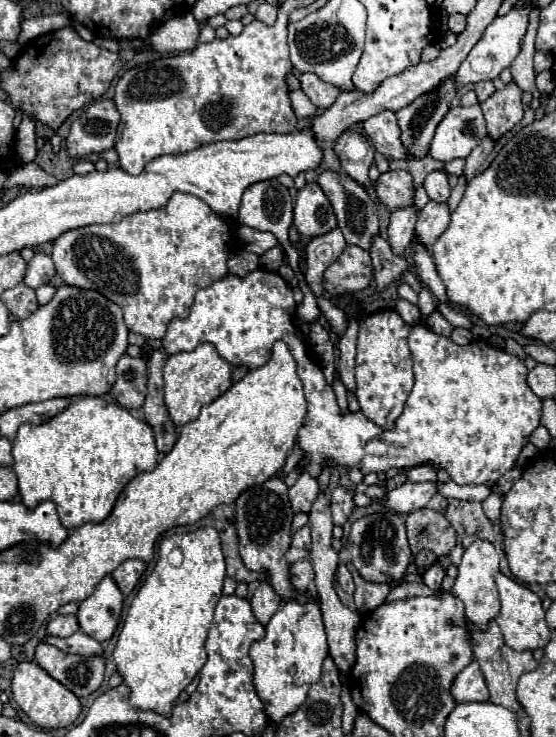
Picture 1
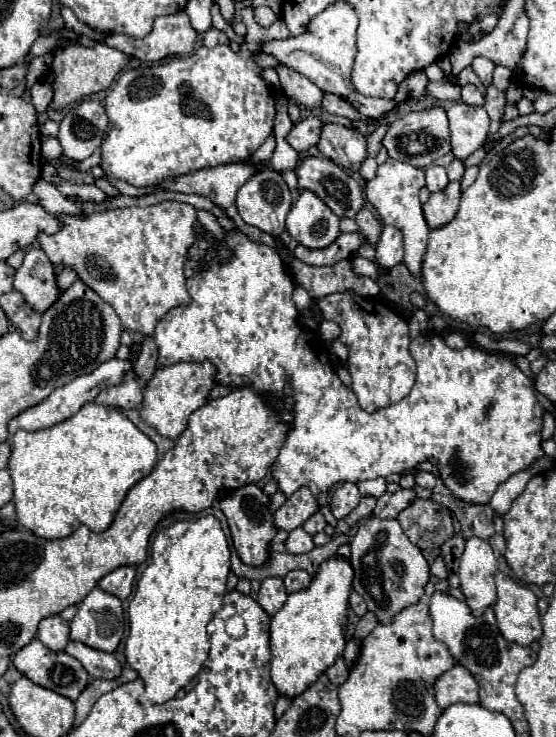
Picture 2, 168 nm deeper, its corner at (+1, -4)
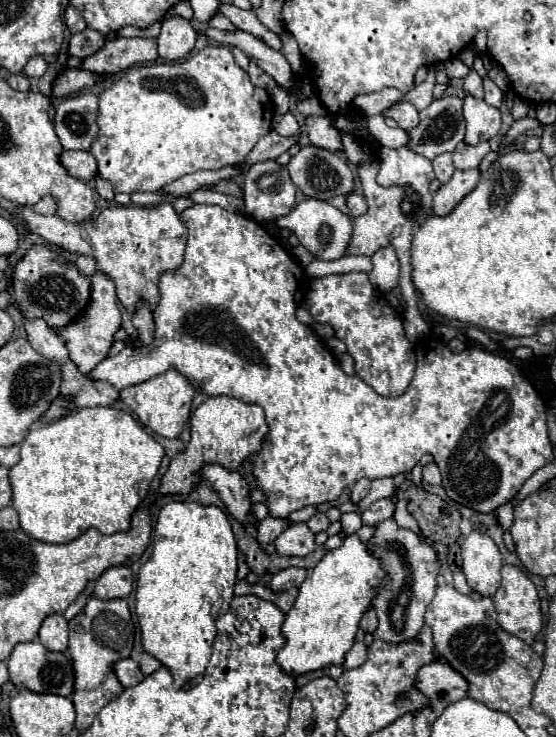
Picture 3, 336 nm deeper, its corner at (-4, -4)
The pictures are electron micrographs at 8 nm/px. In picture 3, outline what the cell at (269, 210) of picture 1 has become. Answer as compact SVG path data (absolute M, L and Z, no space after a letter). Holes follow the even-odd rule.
M263 161L249 167L243 177L245 213L253 221L273 221L293 209L297 187L285 167L277 161Z

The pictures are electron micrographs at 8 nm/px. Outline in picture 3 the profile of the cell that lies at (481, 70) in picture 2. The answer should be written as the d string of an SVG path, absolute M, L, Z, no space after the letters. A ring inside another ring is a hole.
M489 77L483 79L483 85L485 85L485 97L483 99L489 105L493 105L493 107L501 107L501 103L503 103L503 91L493 81L489 81Z

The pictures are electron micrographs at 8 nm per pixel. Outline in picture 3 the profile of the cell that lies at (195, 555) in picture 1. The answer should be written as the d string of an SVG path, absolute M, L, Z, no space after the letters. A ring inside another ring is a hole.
M171 501L161 507L153 531L153 553L137 575L135 613L141 627L141 641L147 653L157 657L173 675L175 687L201 675L211 657L211 645L217 635L215 621L234 597L237 582L237 543L227 515L217 505L199 505L195 501Z

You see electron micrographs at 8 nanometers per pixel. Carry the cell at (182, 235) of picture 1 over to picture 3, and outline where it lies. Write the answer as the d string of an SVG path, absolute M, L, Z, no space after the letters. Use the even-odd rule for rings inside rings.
M161 203L157 207L113 205L103 209L99 217L85 223L67 223L57 215L45 217L35 213L31 207L17 207L17 213L23 219L23 227L41 235L47 243L59 245L69 253L95 257L97 271L107 273L115 281L117 297L131 313L139 299L147 301L149 307L155 309L159 301L159 273L175 271L183 263L187 229L171 203Z

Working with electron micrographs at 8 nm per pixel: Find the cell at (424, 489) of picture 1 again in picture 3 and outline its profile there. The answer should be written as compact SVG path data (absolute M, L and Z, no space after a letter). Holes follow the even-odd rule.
M379 499L367 511L361 513L361 519L363 525L377 525L383 519L391 519L393 513L395 513L395 505L389 499Z

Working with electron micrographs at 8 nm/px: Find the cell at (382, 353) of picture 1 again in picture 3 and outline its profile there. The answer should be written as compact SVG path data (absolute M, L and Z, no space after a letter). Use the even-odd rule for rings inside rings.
M343 273L313 279L307 303L315 321L327 323L335 329L335 337L347 345L355 359L355 373L369 383L379 395L397 397L409 387L415 373L413 345L407 341L399 313L385 301L381 293L371 287L367 273ZM367 283L369 287L361 285Z

